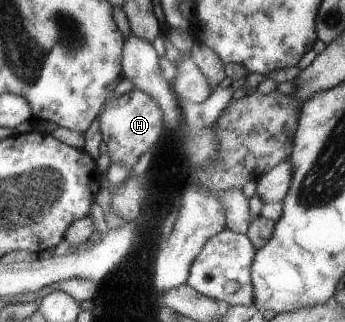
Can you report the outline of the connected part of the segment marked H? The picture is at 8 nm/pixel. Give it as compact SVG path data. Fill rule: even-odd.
M138 88L121 96L109 96L98 116L99 130L103 142L107 144L110 162L126 166L131 170L142 154L161 143L162 135L165 132L160 104Z

